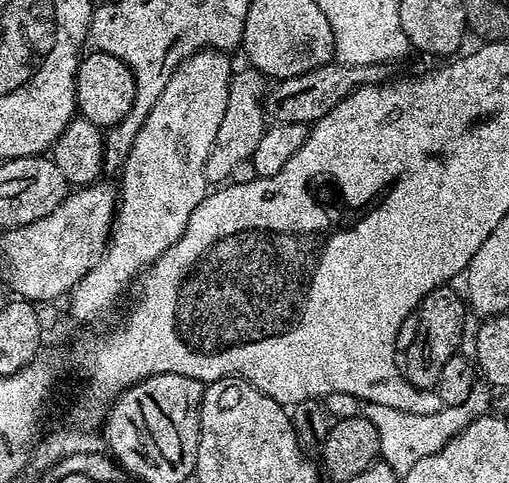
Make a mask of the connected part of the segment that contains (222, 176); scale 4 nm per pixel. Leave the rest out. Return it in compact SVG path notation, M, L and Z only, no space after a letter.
M237 69L232 75L226 100L226 113L222 115L222 124L218 124L218 136L214 136L210 156L206 156L206 176L212 184L227 183L234 168L251 159L254 148L258 148L258 140L262 140L266 129L266 121L264 122L266 110L262 105L262 99L266 94L266 79L254 69L243 69Z

